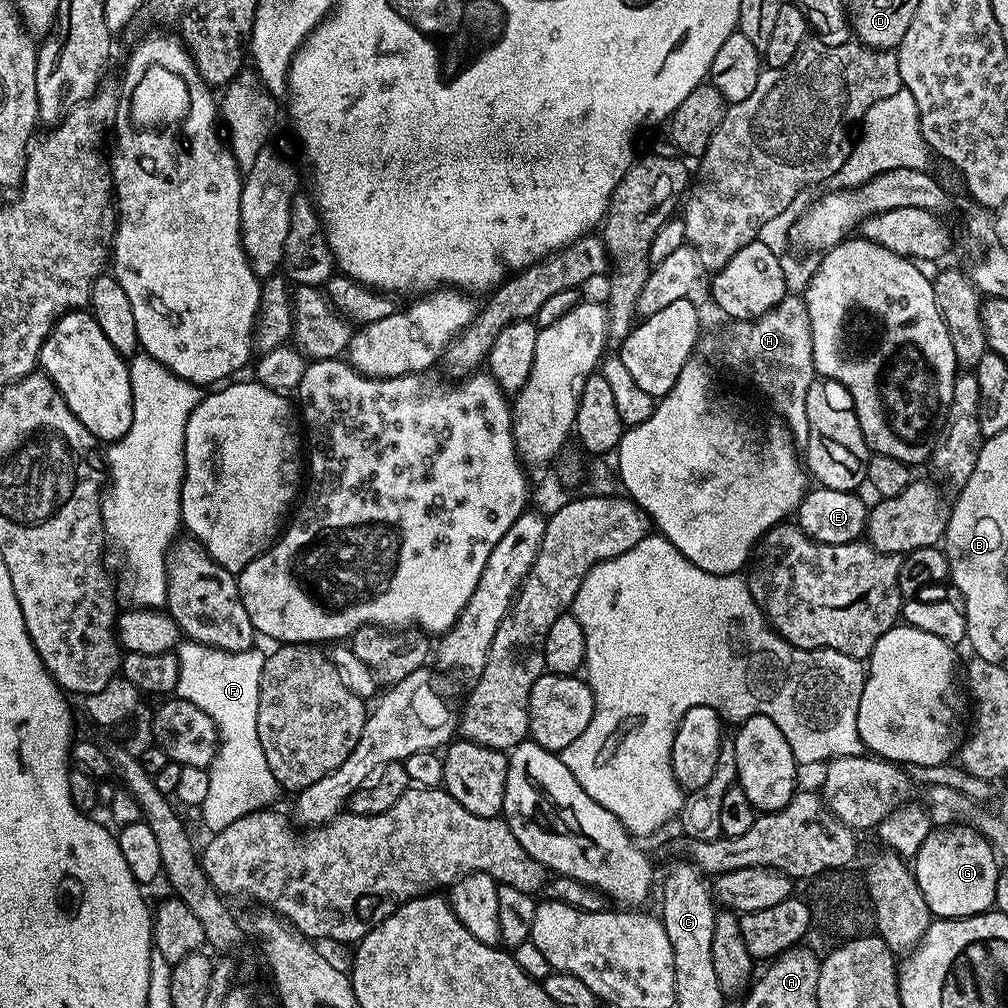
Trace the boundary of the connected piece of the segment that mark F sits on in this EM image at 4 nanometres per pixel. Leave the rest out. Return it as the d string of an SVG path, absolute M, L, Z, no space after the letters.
M191 642L181 643L175 649L178 662L175 695L210 714L220 735L216 756L207 767L210 790L206 802L198 809L198 815L212 834L226 830L230 822L238 822L238 818L256 809L275 805L272 803L282 796L258 738L259 679L266 656L256 651L250 647L245 652L227 652Z

